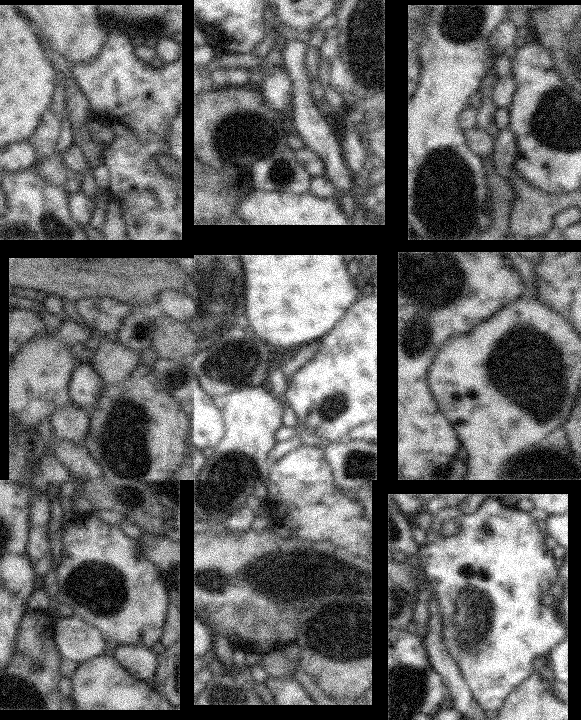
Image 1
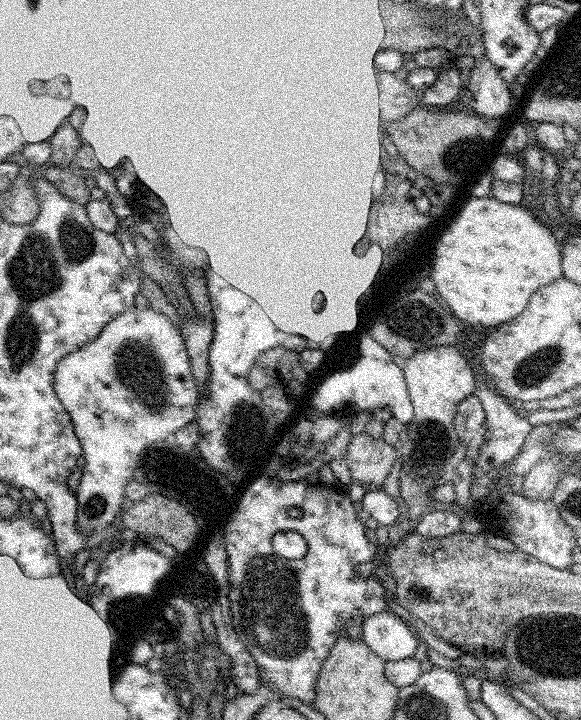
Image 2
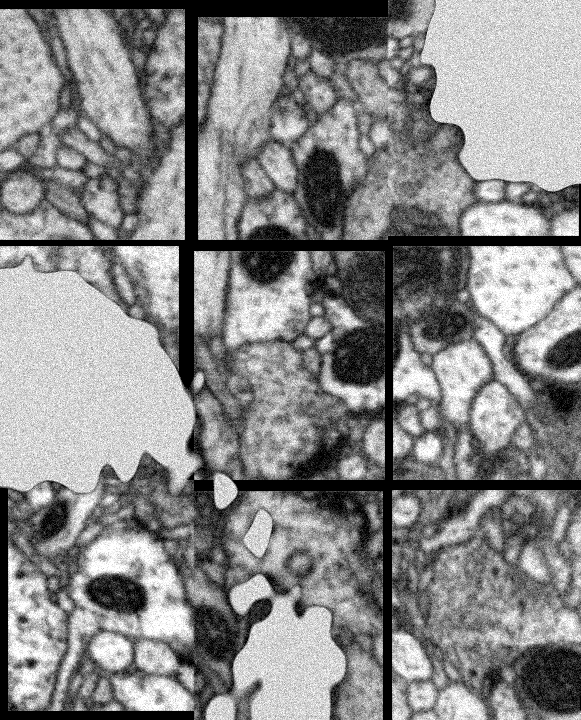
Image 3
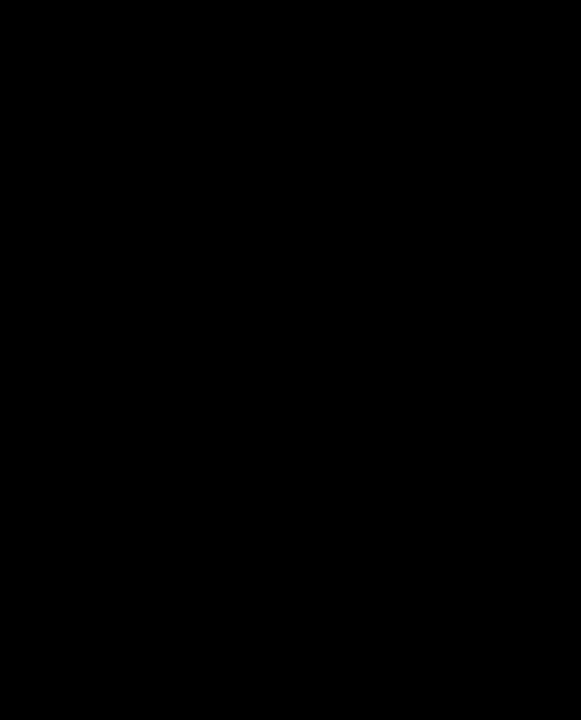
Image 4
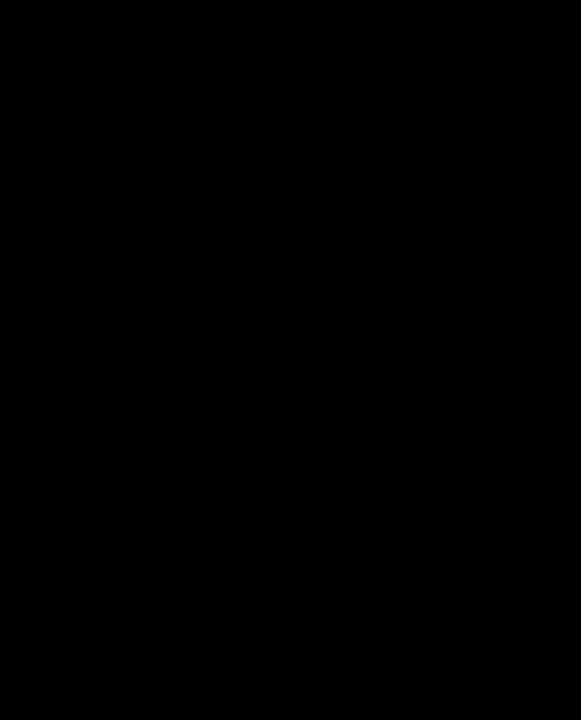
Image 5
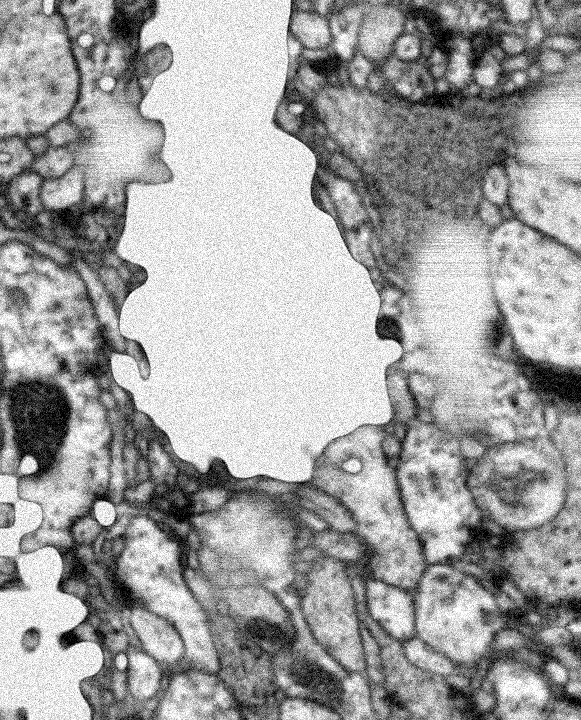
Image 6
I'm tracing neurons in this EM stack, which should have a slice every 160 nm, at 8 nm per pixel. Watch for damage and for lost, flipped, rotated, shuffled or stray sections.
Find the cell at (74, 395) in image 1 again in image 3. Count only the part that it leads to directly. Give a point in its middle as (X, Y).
(289, 121)

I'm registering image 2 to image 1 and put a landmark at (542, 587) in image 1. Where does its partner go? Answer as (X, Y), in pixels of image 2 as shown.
(352, 566)

